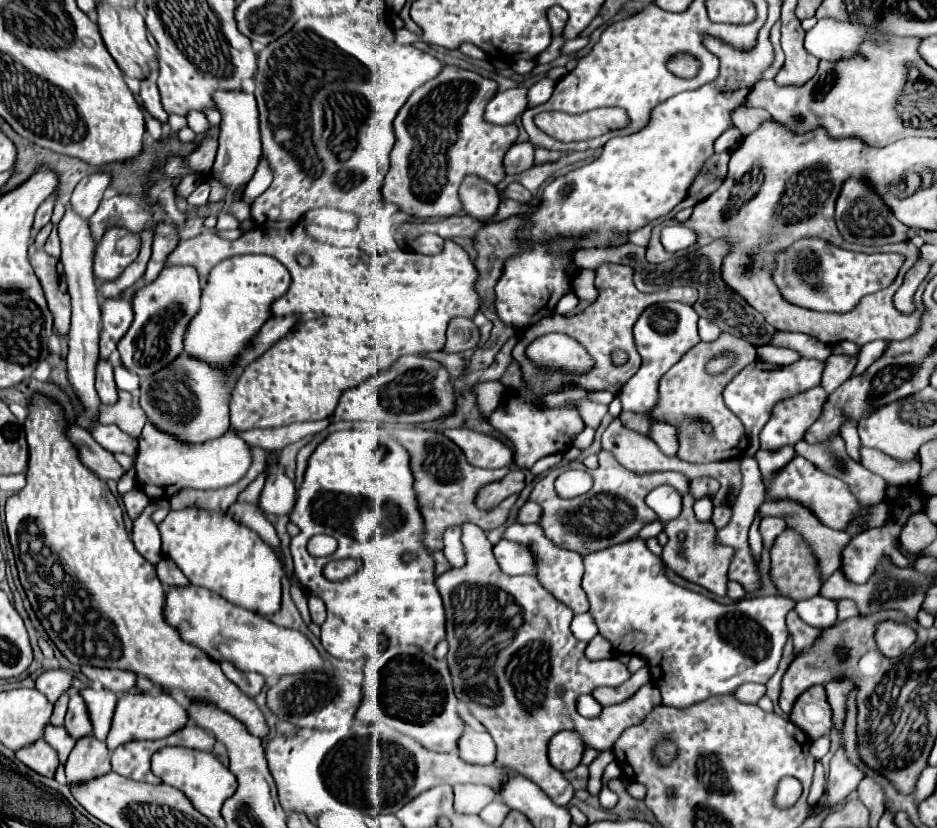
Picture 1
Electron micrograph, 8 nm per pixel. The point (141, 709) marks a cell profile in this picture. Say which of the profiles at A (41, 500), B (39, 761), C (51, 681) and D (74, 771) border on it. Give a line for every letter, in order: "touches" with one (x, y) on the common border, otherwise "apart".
A: touches (164, 691)
B: apart
C: apart
D: touches (107, 747)

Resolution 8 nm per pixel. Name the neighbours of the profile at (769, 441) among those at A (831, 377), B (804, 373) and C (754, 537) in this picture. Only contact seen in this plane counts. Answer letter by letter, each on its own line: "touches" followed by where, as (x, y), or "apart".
A: touches (824, 388)
B: touches (775, 404)
C: apart

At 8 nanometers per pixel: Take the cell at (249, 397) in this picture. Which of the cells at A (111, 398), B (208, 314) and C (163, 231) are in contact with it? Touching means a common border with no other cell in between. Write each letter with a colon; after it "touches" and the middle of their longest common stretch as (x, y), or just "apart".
A: apart
B: touches (259, 254)
C: touches (170, 253)

